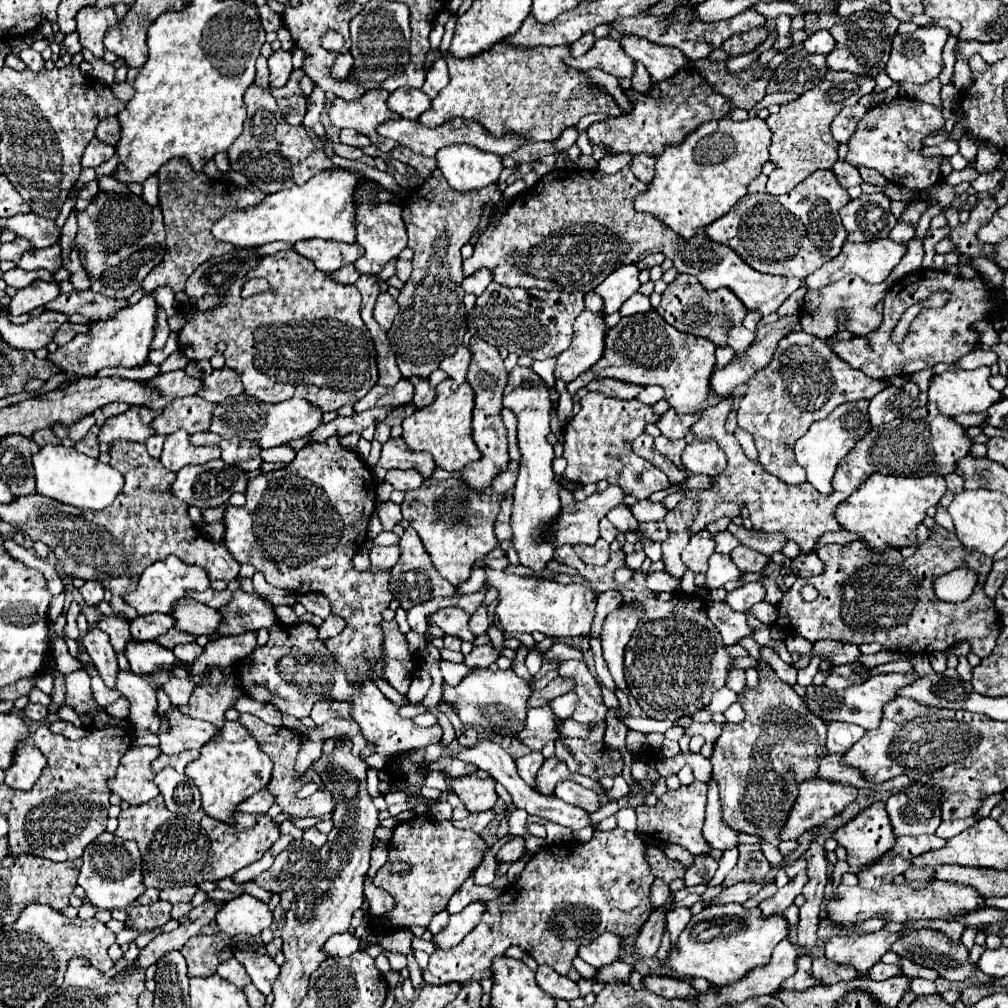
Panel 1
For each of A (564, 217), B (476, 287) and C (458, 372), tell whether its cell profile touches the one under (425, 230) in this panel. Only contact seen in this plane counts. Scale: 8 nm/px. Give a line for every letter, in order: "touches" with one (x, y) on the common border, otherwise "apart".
A: touches (461, 269)
B: touches (461, 286)
C: touches (450, 355)

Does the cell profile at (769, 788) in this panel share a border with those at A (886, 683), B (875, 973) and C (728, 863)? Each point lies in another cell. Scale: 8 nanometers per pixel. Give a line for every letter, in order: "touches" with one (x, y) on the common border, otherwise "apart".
A: touches (812, 712)
B: apart
C: apart

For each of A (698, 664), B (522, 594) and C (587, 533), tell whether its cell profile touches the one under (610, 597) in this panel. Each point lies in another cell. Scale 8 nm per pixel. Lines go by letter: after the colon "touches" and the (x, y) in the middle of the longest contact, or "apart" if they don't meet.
A: touches (621, 596)
B: touches (593, 618)
C: apart

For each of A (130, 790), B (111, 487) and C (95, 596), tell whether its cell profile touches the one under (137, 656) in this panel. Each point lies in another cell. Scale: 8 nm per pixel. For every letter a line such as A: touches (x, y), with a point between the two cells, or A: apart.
A: apart
B: apart
C: apart

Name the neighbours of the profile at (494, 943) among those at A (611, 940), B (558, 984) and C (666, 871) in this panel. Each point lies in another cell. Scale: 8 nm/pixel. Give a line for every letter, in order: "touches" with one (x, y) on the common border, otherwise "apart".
A: touches (595, 938)
B: touches (559, 972)
C: touches (648, 863)

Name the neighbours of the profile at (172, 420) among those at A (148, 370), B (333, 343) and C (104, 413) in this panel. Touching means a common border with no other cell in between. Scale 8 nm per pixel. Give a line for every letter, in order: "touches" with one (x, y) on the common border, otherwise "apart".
A: apart
B: apart
C: apart

